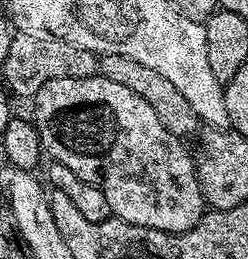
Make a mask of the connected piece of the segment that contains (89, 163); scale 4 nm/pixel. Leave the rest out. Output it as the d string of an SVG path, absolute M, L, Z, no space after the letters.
M98 74L85 78L74 76L73 78L53 78L49 82L45 82L45 86L41 86L39 93L33 97L33 104L35 104L33 123L39 131L44 153L48 157L51 156L50 159L54 163L69 166L69 170L73 170L73 174L77 174L77 178L89 182L89 186L97 186L97 190L101 190L101 194L105 194L105 199L109 201L109 210L114 219L133 222L133 226L149 226L153 230L165 230L178 234L197 226L199 219L205 215L203 191L199 185L199 176L195 173L195 161L192 153L187 153L187 148L183 145L186 143L180 137L169 134L169 130L165 130L165 126L161 126L161 121L157 119L153 106L149 106L149 102L145 102L145 98L141 98L141 94L133 94L133 90L128 90L117 82L109 82L109 78Z

